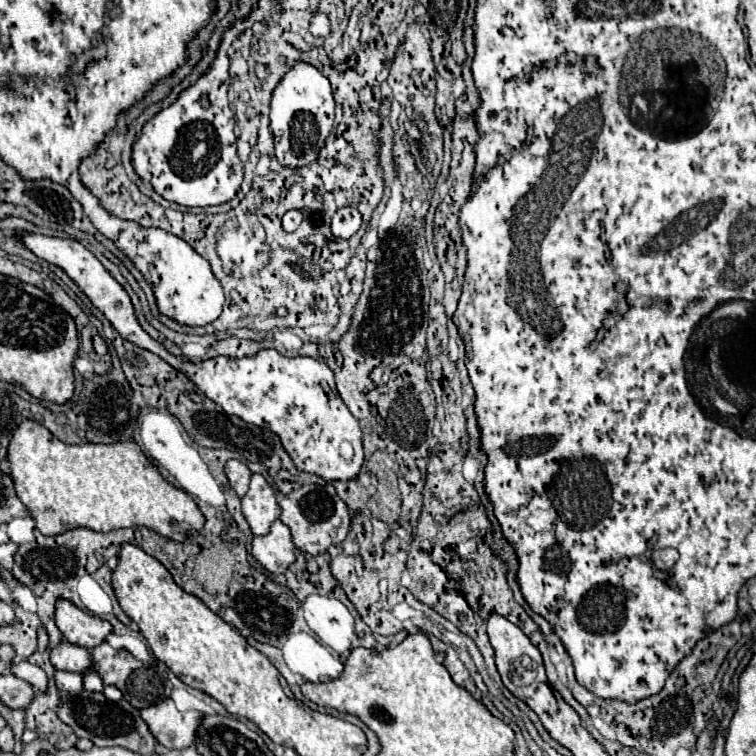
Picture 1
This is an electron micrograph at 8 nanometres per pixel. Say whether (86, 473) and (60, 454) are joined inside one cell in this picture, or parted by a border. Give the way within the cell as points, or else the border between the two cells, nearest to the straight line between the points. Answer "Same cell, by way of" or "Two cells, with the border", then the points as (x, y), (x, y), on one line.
Same cell, by way of (72, 464)

